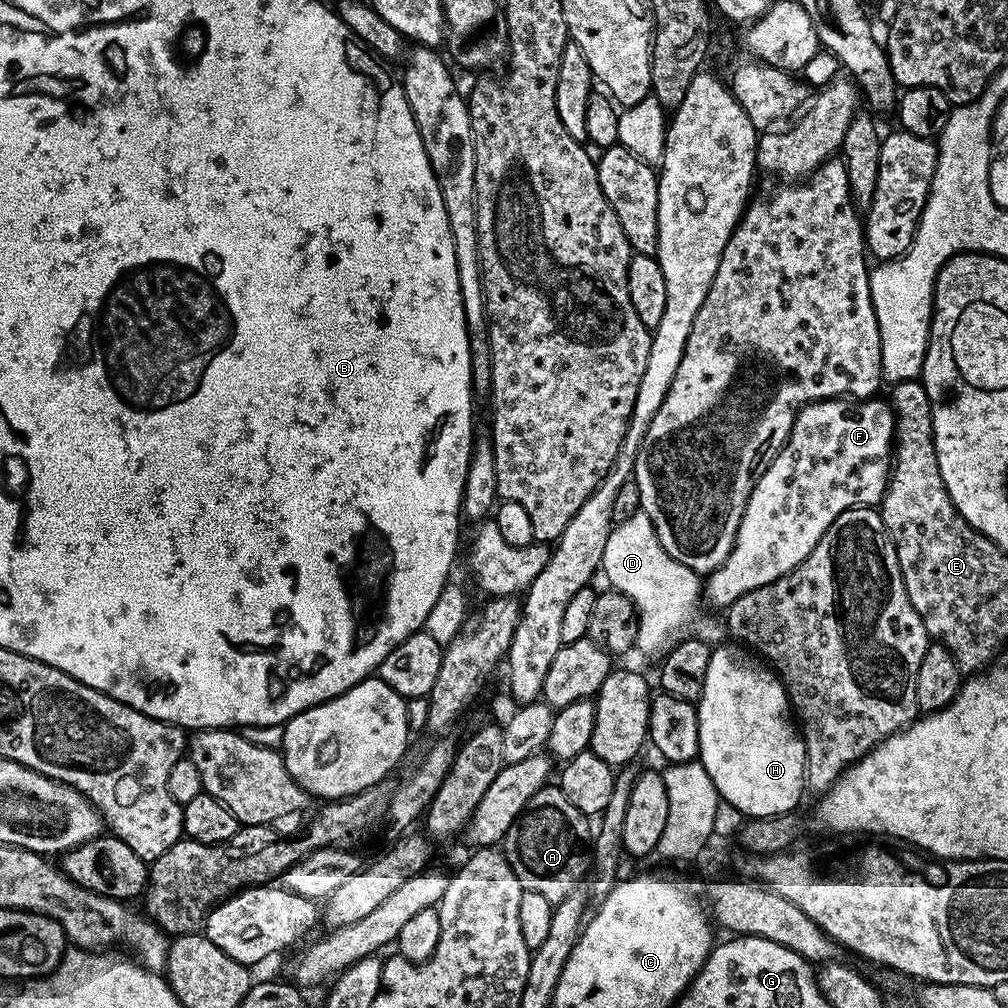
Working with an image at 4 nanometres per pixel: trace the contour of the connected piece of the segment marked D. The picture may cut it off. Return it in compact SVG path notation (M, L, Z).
M643 510L613 527L607 538L601 573L615 591L631 598L636 607L635 647L638 652L663 653L690 633L695 639L711 644L723 641L724 628L721 621L719 624L708 616L700 616L698 602L702 598L702 580L699 573L666 554L656 528Z

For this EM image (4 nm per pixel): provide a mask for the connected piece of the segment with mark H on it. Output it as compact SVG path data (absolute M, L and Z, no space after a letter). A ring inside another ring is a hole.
M724 642L719 646L713 647L710 666L706 666L706 678L702 686L702 694L696 704L696 713L698 714L698 734L700 735L700 754L699 763L704 765L706 774L714 782L714 786L720 791L721 800L732 803L737 810L743 813L745 817L755 818L757 816L781 816L783 812L791 812L797 806L800 800L800 791L805 791L806 781L804 778L804 763L806 754L804 753L804 738L794 719L792 706L788 702L788 691L780 681L780 677L759 655L753 654L747 647L741 646L736 642Z

